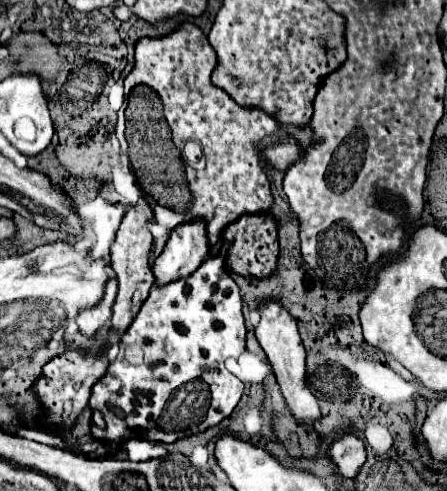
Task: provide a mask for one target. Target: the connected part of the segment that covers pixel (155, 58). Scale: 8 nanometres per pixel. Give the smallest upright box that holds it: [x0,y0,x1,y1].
[125,21,305,237]

